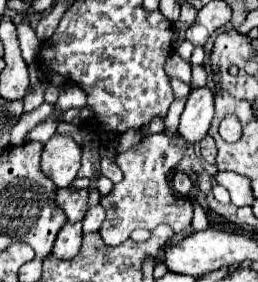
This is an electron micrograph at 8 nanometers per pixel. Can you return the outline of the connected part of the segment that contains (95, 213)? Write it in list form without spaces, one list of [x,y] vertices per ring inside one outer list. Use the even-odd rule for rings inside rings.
[[[94,205],[88,209],[88,213],[84,215],[82,219],[82,231],[84,233],[92,233],[92,231],[98,231],[98,225],[102,225],[102,219],[104,219],[104,209],[102,205]]]

